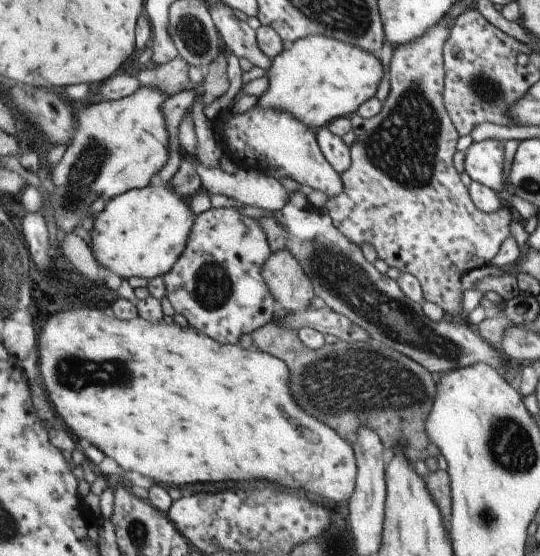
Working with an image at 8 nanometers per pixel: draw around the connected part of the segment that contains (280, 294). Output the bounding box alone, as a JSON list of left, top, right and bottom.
[263,249,316,312]

